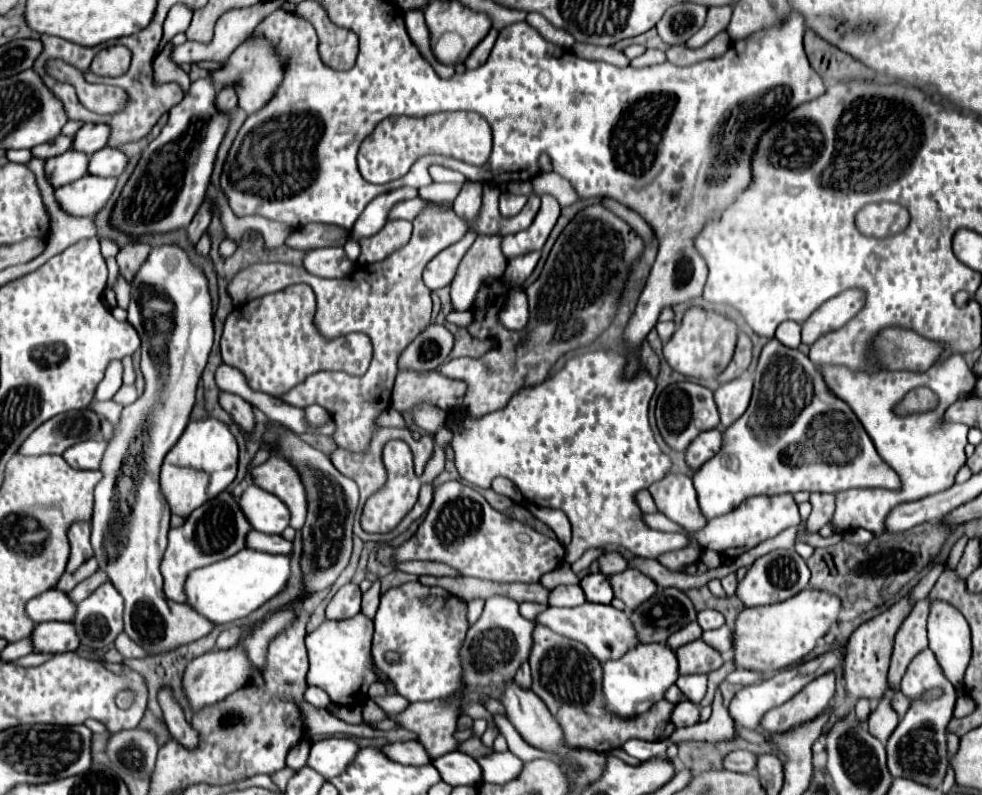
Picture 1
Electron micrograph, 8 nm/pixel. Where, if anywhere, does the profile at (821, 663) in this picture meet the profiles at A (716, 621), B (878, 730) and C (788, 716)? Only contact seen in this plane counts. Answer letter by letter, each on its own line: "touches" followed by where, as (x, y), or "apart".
A: apart
B: apart
C: touches (793, 696)

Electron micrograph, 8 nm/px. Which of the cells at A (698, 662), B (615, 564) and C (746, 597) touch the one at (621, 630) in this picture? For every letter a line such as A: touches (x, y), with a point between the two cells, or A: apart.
A: apart
B: apart
C: apart

